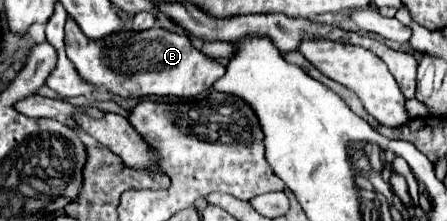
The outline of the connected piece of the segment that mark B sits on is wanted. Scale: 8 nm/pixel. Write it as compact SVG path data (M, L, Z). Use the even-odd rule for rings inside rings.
M74 19L66 21L66 55L74 63L78 75L100 89L124 99L136 97L166 97L194 99L212 89L214 81L224 75L224 65L200 53L188 35L174 33L164 27L150 31L116 31L106 39L86 39Z

